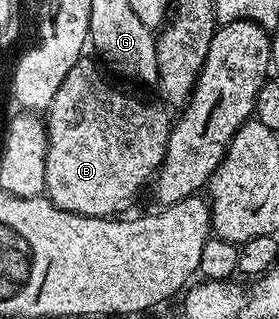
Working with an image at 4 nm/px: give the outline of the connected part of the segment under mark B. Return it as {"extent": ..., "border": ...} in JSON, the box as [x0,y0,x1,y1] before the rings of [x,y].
{"extent":[44,58,170,217],"border":[[[80,58],[72,66],[70,73],[66,73],[66,81],[58,85],[58,93],[54,93],[48,106],[48,152],[44,190],[46,198],[59,211],[69,211],[75,215],[116,217],[127,212],[124,210],[131,205],[132,198],[147,183],[149,186],[153,182],[156,172],[164,163],[170,118],[168,119],[167,113],[163,111],[165,108],[159,102],[156,104],[148,99],[139,99],[138,96],[108,83],[107,77],[100,72],[101,64],[95,58],[88,58]]]}

